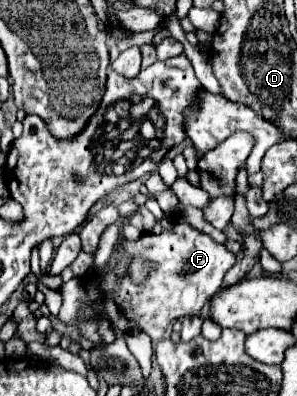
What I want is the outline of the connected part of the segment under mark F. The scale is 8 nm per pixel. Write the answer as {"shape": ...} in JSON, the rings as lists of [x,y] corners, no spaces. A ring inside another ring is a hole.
{"shape":[[[178,221],[174,223],[172,231],[164,231],[162,235],[142,235],[136,241],[126,241],[124,253],[126,253],[128,261],[132,261],[134,257],[144,257],[158,265],[156,271],[152,271],[148,275],[144,285],[134,285],[130,275],[124,275],[118,285],[118,277],[114,275],[114,257],[110,259],[104,273],[100,275],[102,291],[98,289],[96,283],[82,289],[78,277],[74,277],[62,285],[60,293],[62,293],[64,301],[62,301],[62,309],[60,309],[58,317],[66,325],[78,323],[82,329],[82,335],[92,341],[100,341],[96,323],[82,321],[76,317],[82,303],[100,303],[104,299],[106,319],[110,321],[110,325],[114,329],[122,329],[122,331],[138,329],[138,331],[144,331],[146,335],[150,335],[153,342],[157,342],[158,339],[163,338],[164,329],[174,319],[180,319],[186,315],[196,315],[220,291],[226,271],[236,263],[236,255],[230,253],[224,245],[218,245],[208,235],[202,235],[202,233],[194,231],[192,227],[186,227],[186,223],[178,223]]]}

